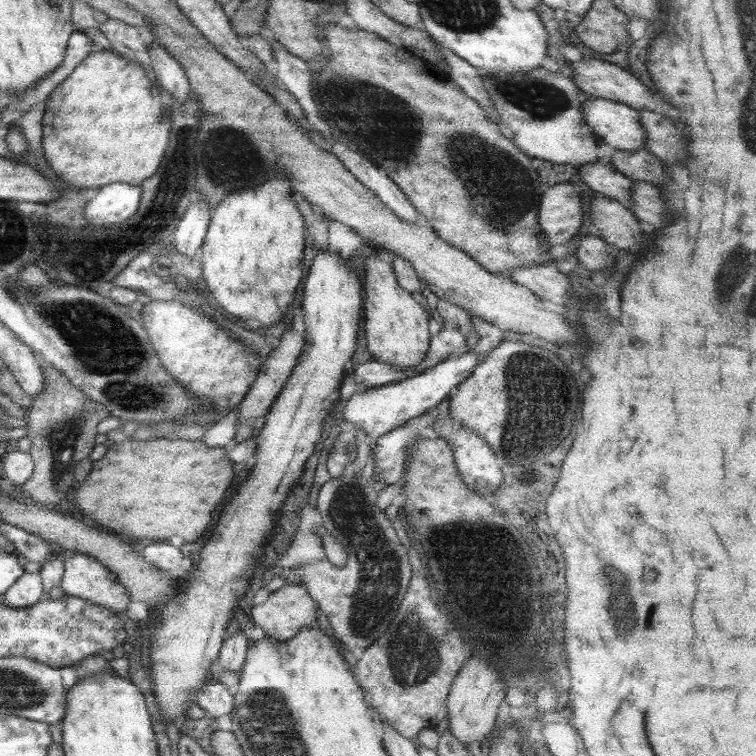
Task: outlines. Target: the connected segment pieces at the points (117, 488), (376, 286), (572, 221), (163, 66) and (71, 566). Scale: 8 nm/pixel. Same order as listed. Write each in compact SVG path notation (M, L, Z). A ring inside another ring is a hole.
M160 436L159 438L154 438L152 440L134 440L127 438L126 440L118 443L112 444L111 447L108 447L108 450L104 454L100 460L93 462L92 470L90 470L90 474L88 474L88 478L82 482L82 484L78 484L74 490L76 490L73 500L74 506L86 516L86 518L90 518L90 520L86 520L88 523L98 522L98 526L102 524L102 528L106 528L106 530L112 530L114 534L120 534L120 536L134 536L134 538L152 538L152 540L160 540L164 542L168 542L168 534L170 537L180 536L184 539L185 543L192 543L198 541L202 536L204 536L205 532L208 532L210 528L214 525L214 518L216 518L216 512L218 512L218 508L224 504L224 500L228 498L228 492L232 490L232 486L234 486L234 478L236 478L236 472L234 472L234 464L228 460L228 453L226 449L223 448L208 448L204 442L190 442L190 440L164 440L164 436Z
M381 253L370 254L362 262L363 328L368 352L374 360L388 366L416 366L430 348L429 324L432 321L420 303L414 300L413 292L421 292L420 279L412 263L400 256L385 257Z
M560 183L543 192L538 208L540 236L550 245L564 244L573 238L584 222L584 204L572 183Z
M147 39L147 51L152 60L152 70L156 75L156 83L170 92L173 102L186 101L191 93L189 79L180 62L173 58L162 46L157 46L156 41Z
M84 554L64 558L64 573L59 585L65 595L83 599L116 613L126 611L131 599L113 573L98 560Z

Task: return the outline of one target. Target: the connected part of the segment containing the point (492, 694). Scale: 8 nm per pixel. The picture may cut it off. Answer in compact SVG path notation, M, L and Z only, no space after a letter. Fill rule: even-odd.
M474 656L468 658L454 678L451 691L445 701L450 733L466 747L472 742L481 742L489 738L494 730L506 688L502 674L496 668L492 668L480 658L474 658Z

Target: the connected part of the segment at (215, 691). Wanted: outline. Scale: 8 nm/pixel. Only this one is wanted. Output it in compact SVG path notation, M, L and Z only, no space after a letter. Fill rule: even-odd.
M213 675L196 694L195 702L213 719L229 714L233 709L233 696L227 686L222 685Z

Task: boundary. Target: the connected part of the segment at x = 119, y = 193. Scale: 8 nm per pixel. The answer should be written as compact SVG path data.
M110 184L86 204L86 218L92 224L112 224L128 220L138 210L142 197L141 186Z

